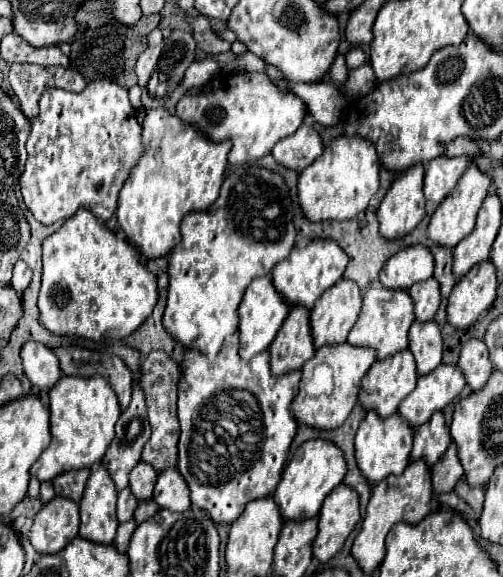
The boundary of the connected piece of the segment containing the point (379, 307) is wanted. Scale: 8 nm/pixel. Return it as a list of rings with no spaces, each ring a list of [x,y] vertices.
[[[369,288],[363,292],[363,308],[359,320],[349,332],[347,342],[351,346],[367,346],[377,350],[377,358],[393,356],[407,348],[407,332],[413,324],[413,302],[409,292],[405,290],[389,290],[389,288]]]

